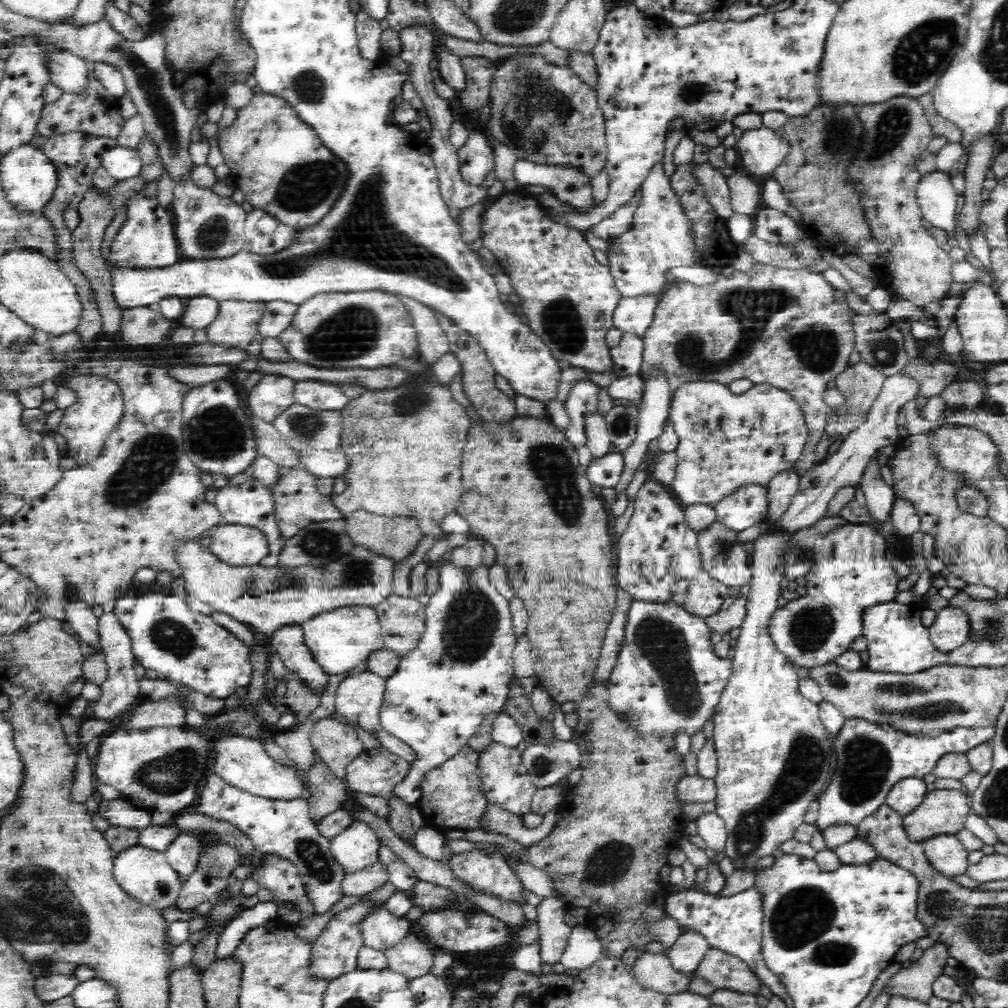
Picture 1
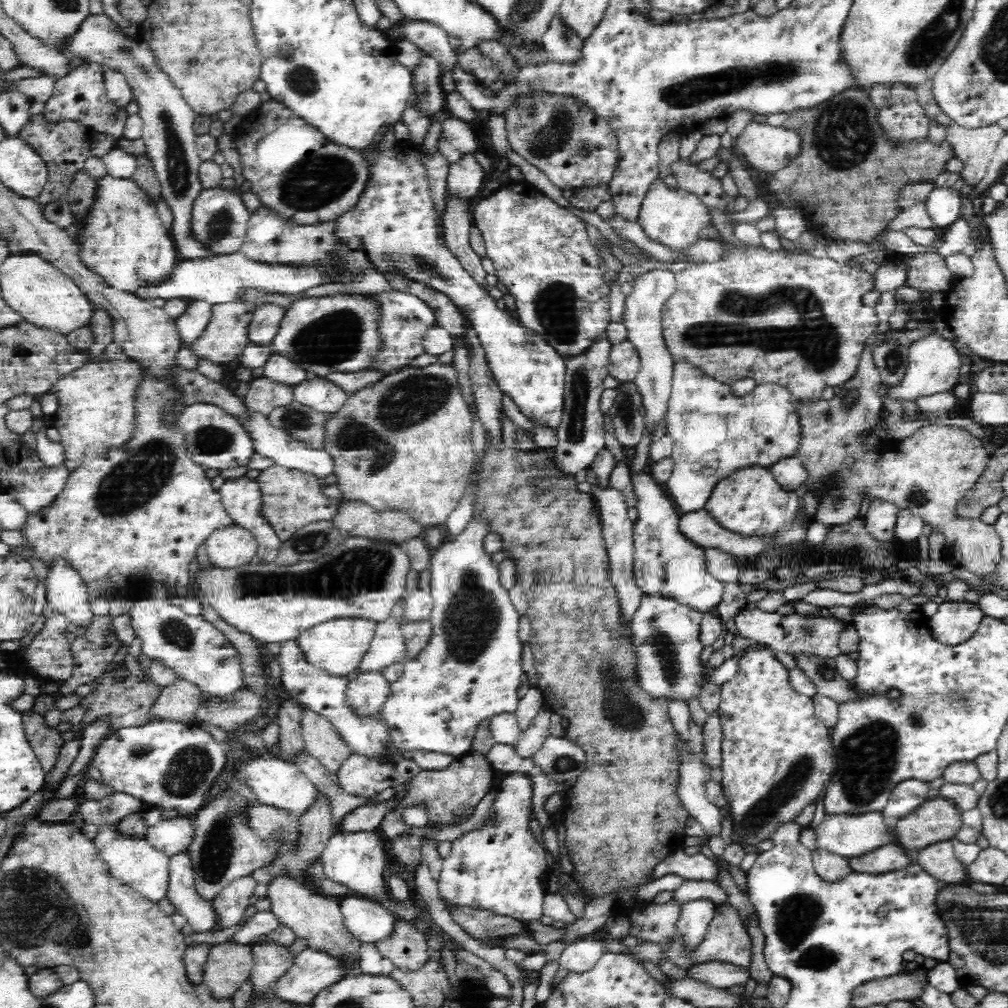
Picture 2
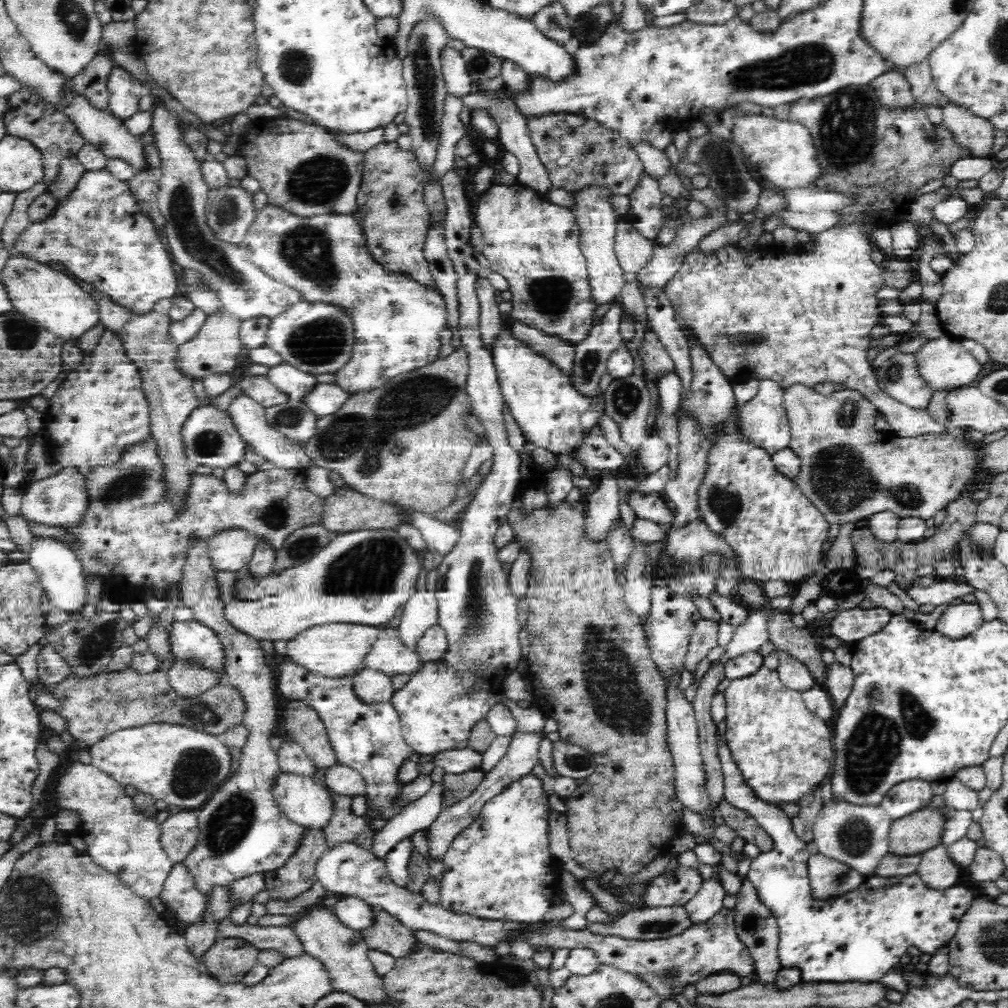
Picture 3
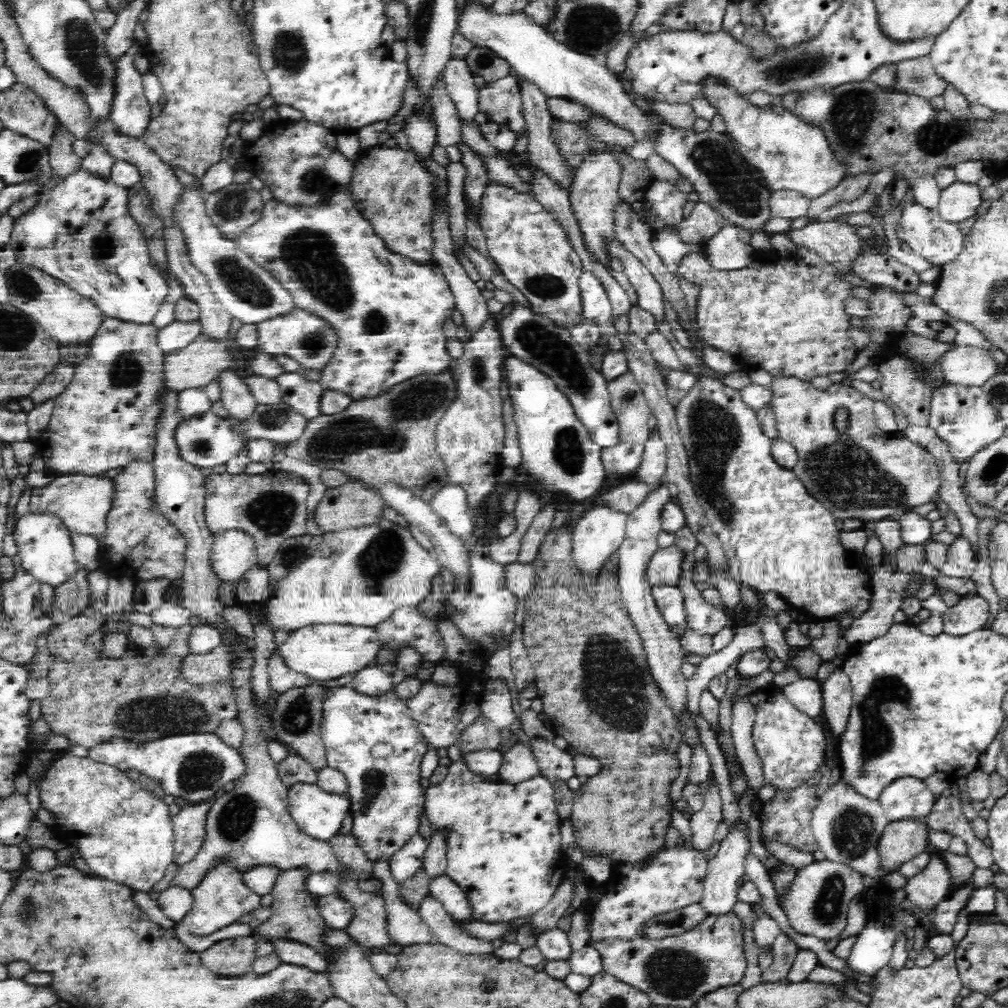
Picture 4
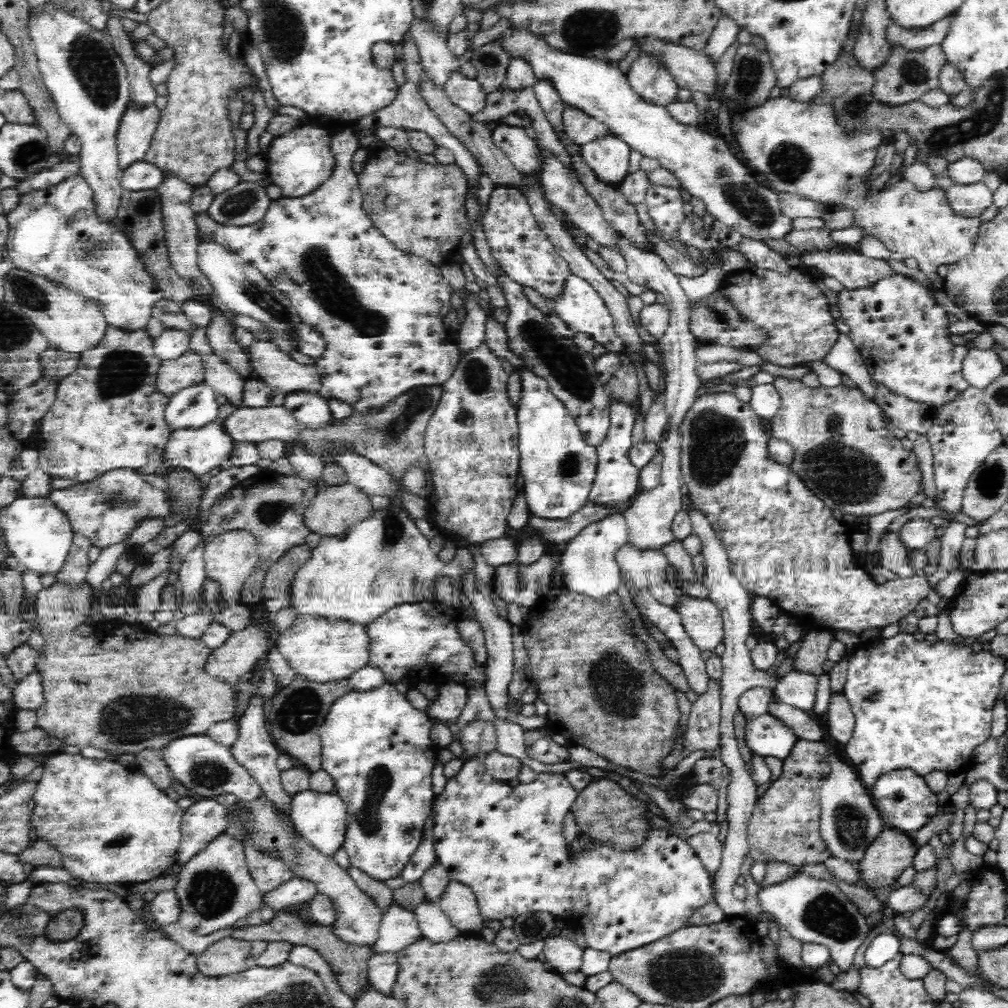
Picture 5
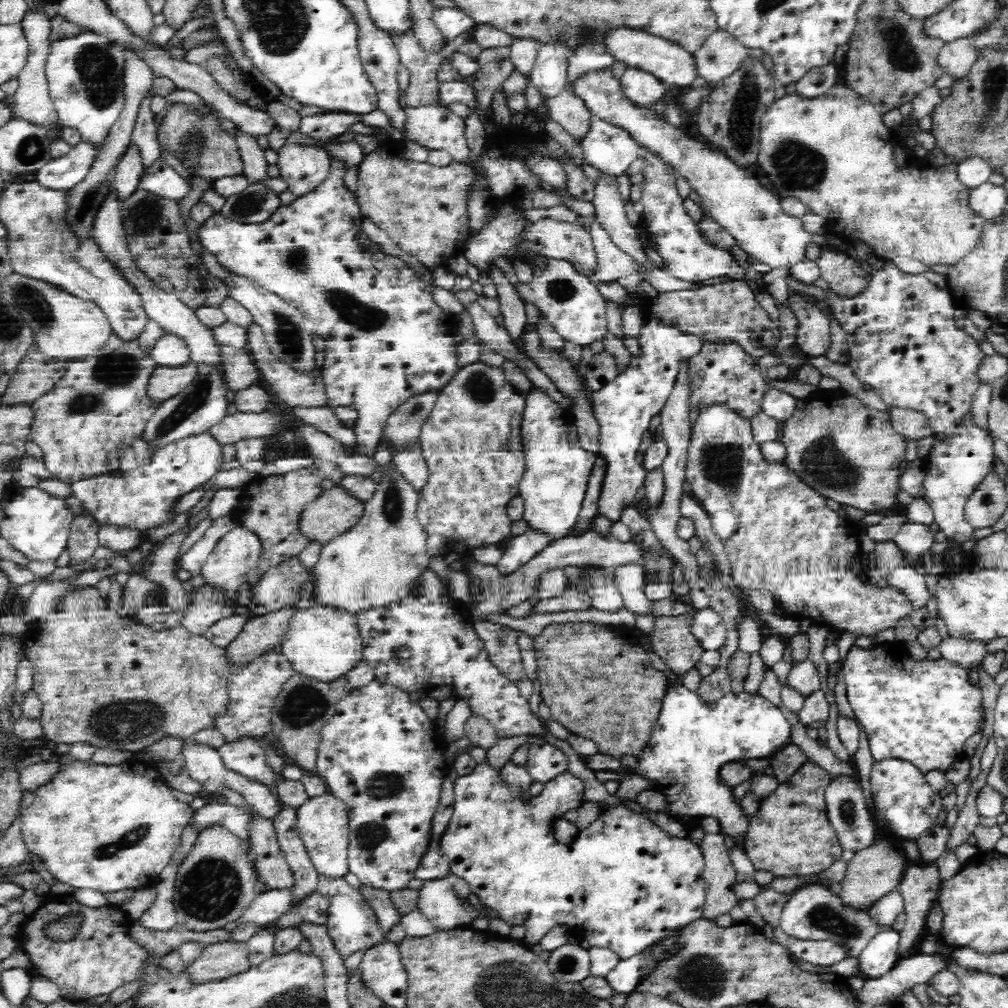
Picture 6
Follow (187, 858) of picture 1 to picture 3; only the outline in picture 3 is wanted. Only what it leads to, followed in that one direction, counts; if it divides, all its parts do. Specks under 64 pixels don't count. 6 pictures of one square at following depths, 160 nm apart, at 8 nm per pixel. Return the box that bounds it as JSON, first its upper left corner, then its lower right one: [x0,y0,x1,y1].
[159,862,304,959]

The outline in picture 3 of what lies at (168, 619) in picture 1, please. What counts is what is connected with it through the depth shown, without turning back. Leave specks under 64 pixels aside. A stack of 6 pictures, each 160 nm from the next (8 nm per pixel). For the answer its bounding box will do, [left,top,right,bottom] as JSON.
[170,619,224,674]

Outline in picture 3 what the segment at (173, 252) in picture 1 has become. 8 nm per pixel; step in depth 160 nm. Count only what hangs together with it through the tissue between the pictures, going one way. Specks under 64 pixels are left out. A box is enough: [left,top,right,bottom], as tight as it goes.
[14,168,177,316]

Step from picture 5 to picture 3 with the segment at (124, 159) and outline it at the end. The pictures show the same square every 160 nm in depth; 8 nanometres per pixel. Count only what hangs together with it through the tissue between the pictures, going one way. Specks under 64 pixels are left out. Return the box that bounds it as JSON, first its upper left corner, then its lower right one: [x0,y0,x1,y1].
[107,66,146,121]

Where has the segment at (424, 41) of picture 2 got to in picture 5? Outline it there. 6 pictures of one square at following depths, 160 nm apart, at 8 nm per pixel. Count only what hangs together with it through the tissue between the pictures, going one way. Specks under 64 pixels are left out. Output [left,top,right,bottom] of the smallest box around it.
[443,70,487,116]

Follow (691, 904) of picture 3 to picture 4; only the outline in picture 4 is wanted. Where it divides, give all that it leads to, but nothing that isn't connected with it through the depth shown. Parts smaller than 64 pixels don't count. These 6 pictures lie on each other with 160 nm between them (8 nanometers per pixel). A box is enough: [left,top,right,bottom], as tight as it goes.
[699,815,751,915]

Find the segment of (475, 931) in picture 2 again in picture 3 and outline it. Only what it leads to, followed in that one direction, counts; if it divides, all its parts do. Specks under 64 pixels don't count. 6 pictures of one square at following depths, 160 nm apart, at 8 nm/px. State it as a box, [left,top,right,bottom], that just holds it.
[516,908,755,1001]

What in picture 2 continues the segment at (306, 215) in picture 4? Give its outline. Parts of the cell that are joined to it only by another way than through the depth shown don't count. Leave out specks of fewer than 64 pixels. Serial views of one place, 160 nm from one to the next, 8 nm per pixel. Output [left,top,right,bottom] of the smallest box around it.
[241,207,438,377]

